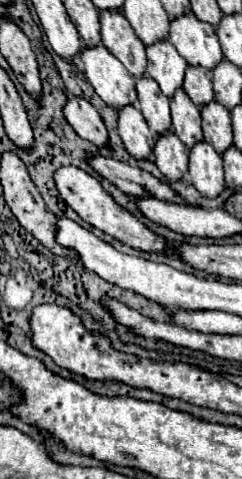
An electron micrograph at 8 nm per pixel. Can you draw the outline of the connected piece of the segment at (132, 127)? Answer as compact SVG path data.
M132 106L132 108L122 108L118 116L120 116L118 134L128 154L136 160L150 160L156 144L156 136L148 128L142 112L136 106Z

